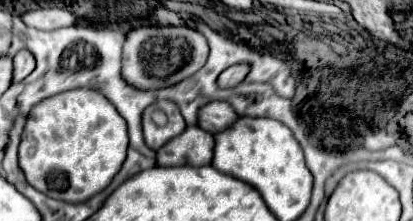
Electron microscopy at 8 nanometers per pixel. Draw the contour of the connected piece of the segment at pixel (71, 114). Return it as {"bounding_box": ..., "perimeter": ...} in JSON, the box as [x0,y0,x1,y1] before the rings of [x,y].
{"bounding_box":[19,88,127,204],"perimeter":[[[73,88],[39,102],[27,114],[19,144],[19,166],[35,190],[77,204],[113,180],[125,160],[127,146],[127,124],[115,106],[97,90]]]}

